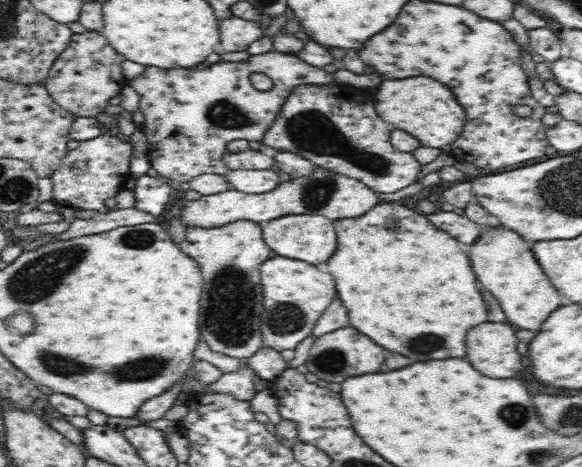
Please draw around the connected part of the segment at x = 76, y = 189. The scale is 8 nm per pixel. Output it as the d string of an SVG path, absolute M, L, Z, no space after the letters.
M108 133L80 141L77 148L66 153L62 164L50 176L53 184L51 200L55 200L59 206L106 213L108 208L104 202L114 198L124 188L124 182L130 175L130 156L133 150L132 143L123 142Z

